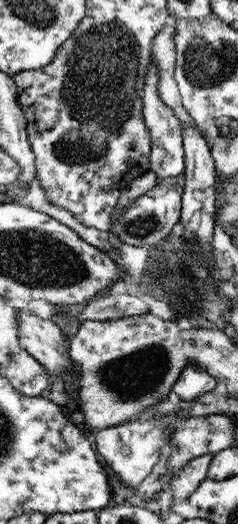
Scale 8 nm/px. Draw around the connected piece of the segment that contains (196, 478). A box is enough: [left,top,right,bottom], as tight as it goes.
[169,453,212,501]

